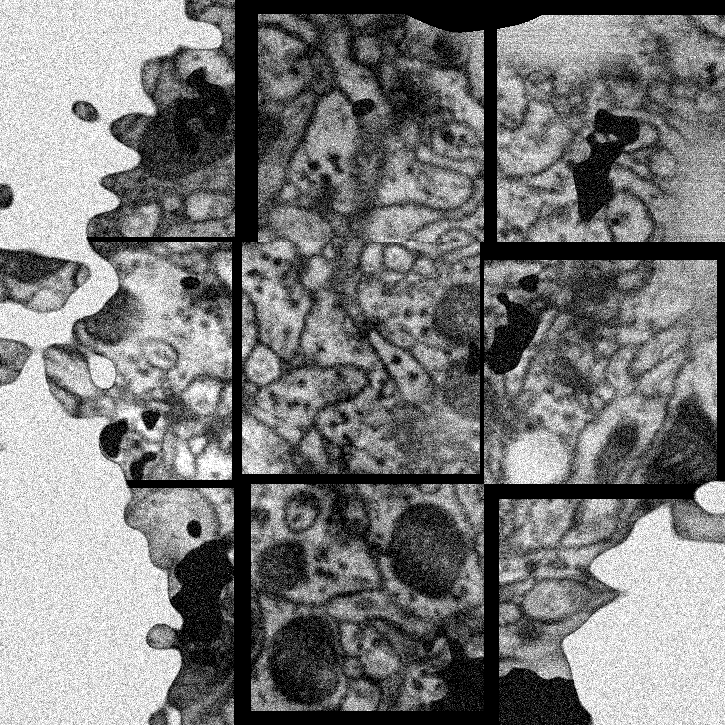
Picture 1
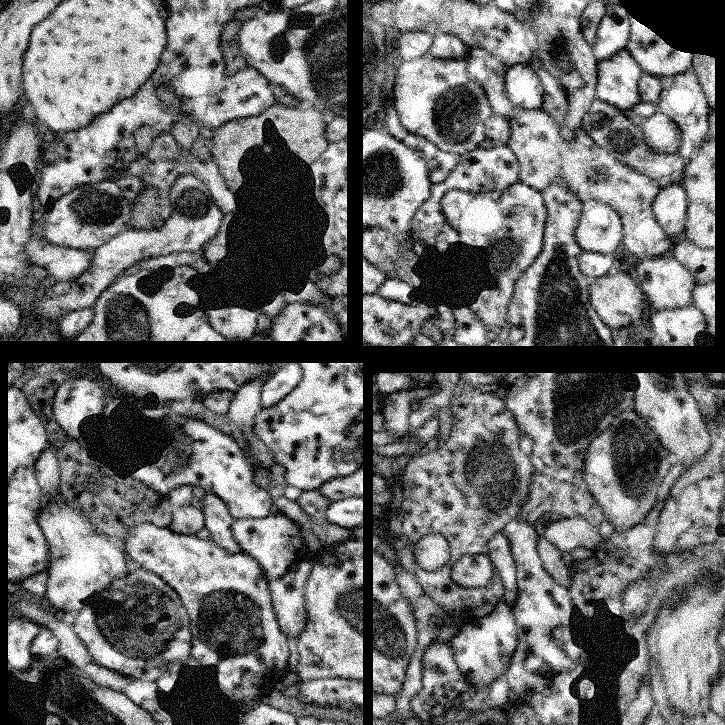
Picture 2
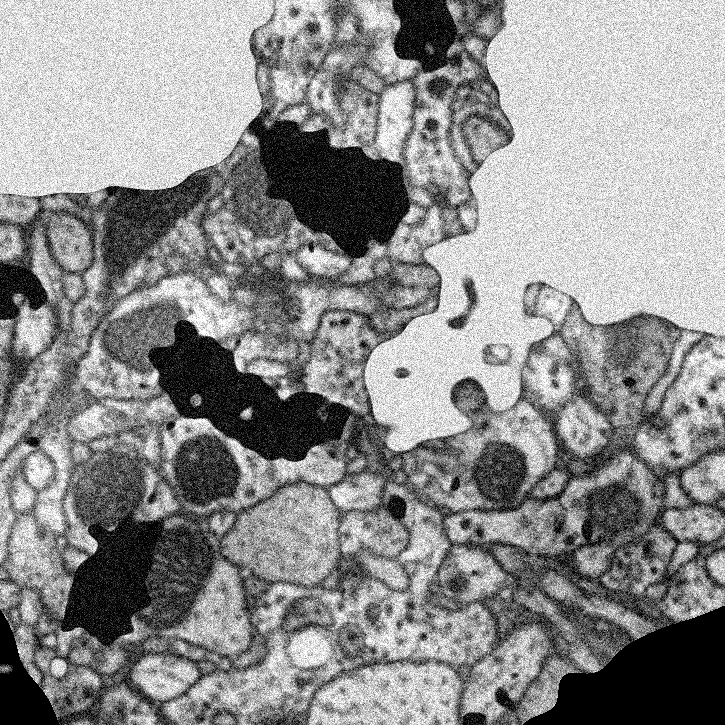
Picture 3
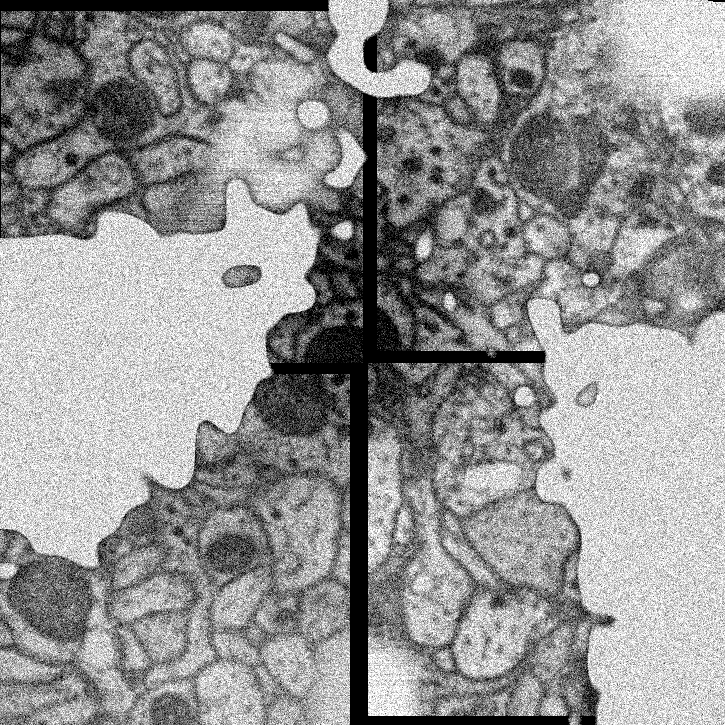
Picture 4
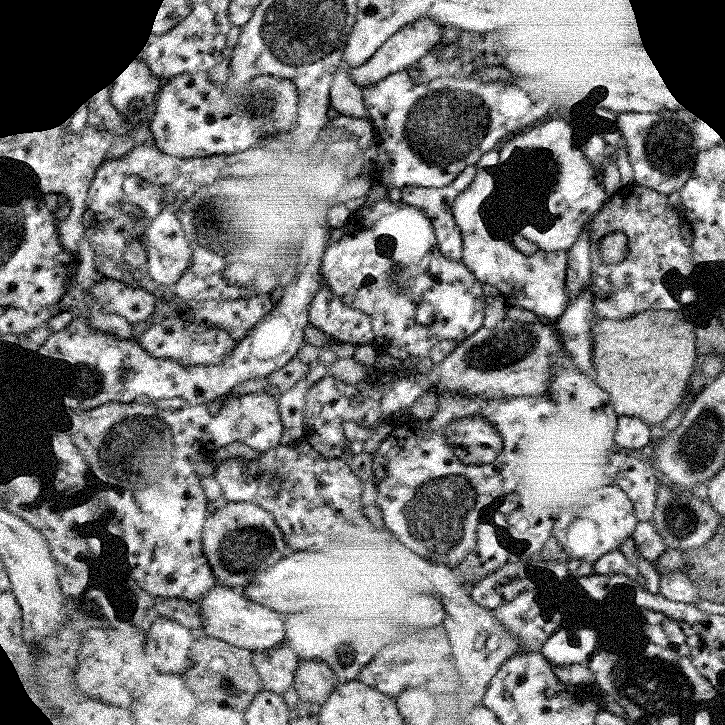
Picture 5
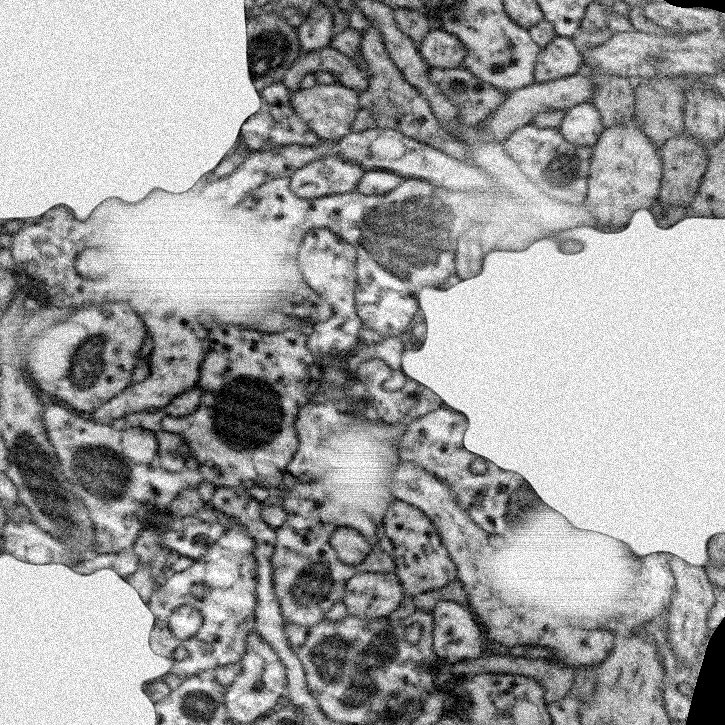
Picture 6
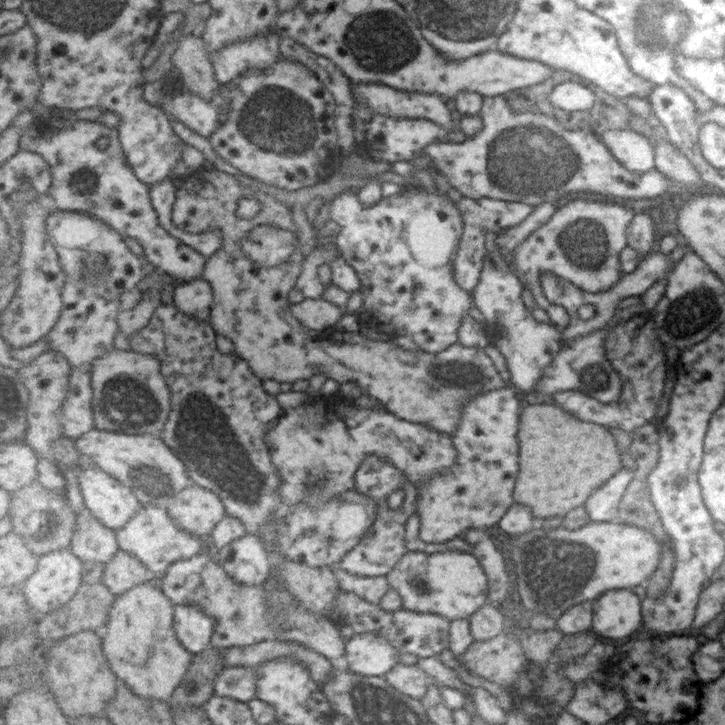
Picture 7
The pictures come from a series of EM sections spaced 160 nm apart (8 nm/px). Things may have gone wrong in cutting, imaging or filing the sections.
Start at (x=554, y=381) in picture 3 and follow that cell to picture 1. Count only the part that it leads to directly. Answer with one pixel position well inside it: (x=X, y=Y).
(x=268, y=272)

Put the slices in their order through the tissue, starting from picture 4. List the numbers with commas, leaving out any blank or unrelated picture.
4, 6, 5, 7, 2, 3, 1

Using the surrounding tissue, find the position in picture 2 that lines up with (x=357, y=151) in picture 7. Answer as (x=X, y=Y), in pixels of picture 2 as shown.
(x=308, y=542)

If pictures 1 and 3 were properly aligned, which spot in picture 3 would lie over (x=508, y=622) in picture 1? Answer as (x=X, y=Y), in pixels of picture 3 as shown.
(x=74, y=289)

